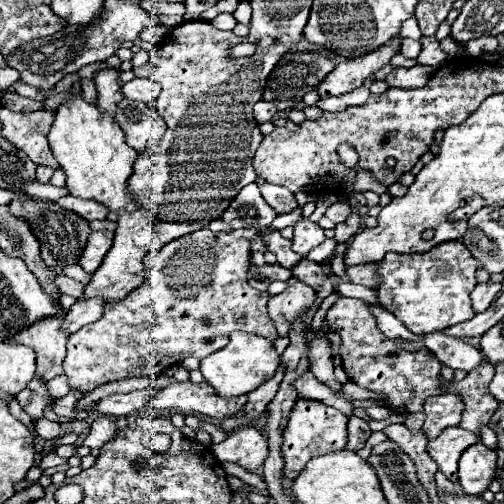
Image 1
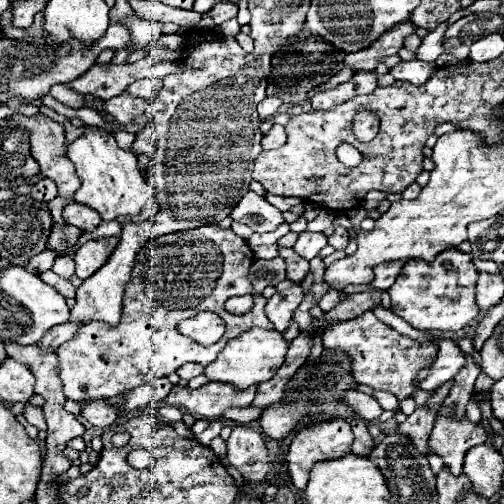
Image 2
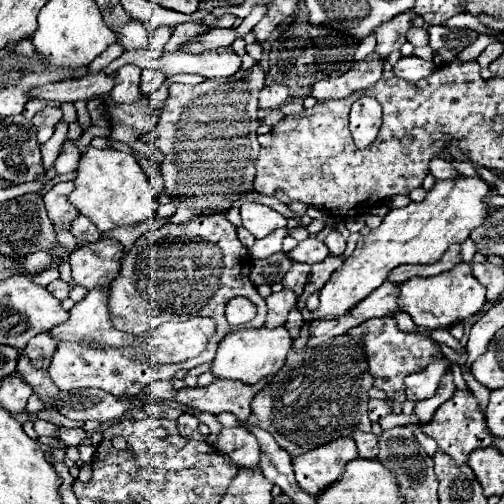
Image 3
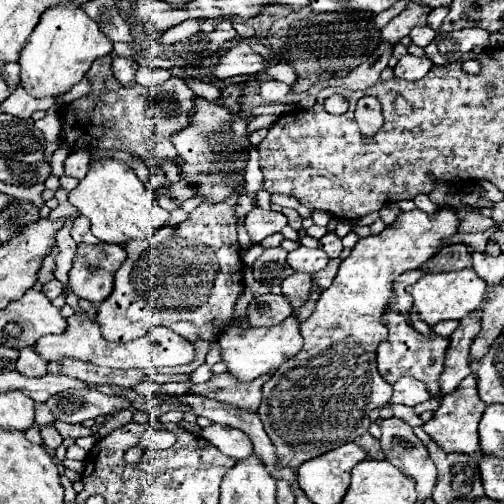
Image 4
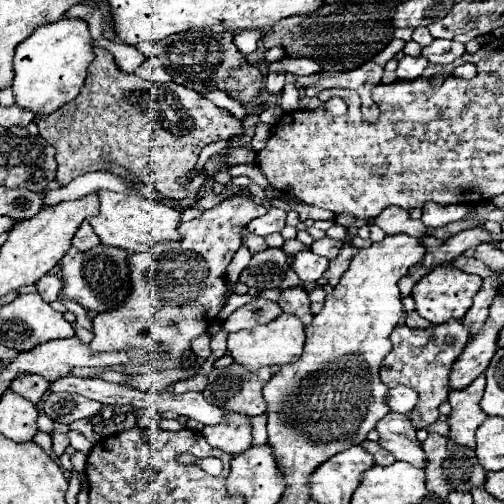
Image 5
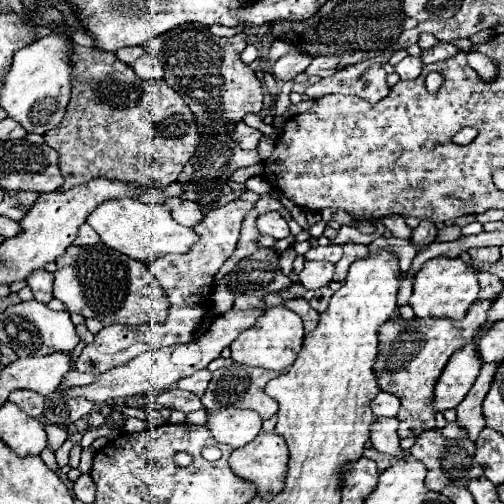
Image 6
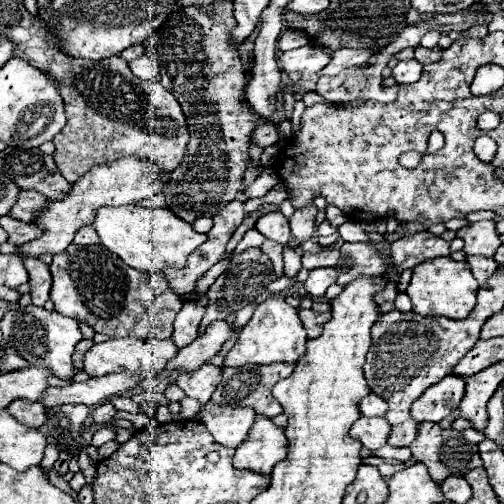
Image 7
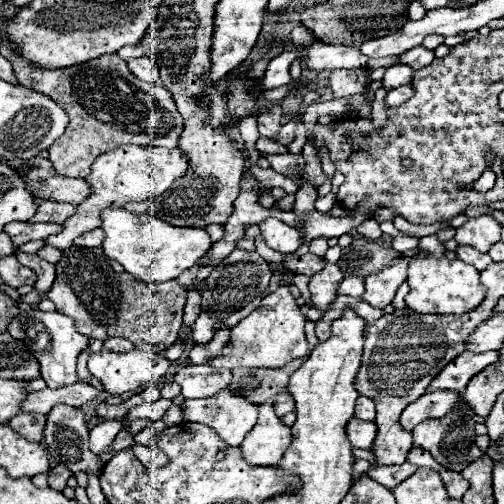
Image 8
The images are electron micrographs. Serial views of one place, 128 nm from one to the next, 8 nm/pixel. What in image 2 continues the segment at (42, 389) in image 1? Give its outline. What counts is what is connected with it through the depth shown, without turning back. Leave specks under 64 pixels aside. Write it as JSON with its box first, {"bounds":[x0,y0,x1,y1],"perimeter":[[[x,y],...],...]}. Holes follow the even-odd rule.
{"bounds":[24,402,46,430],"perimeter":[[[26,402],[26,406],[24,406],[24,416],[26,416],[26,420],[28,420],[32,426],[36,426],[38,430],[46,430],[44,412],[42,412],[40,406],[32,406],[30,402]]]}

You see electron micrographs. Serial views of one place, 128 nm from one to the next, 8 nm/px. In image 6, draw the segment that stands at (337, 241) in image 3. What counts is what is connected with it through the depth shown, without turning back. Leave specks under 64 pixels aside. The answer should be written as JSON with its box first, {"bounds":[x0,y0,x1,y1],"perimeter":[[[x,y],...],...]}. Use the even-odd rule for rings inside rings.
{"bounds":[306,244,342,262],"perimeter":[[[328,244],[328,246],[312,246],[306,256],[306,260],[326,260],[326,262],[338,262],[342,258],[342,246],[340,244]]]}

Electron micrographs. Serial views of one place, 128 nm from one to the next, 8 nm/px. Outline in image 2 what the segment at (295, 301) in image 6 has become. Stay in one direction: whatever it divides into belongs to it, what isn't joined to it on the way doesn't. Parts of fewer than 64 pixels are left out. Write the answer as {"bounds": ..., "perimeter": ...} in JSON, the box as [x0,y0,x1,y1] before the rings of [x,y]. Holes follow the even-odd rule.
{"bounds":[278,246,308,282],"perimeter":[[[278,246],[278,254],[280,258],[284,258],[286,262],[286,272],[288,272],[288,278],[294,280],[294,282],[302,282],[304,276],[308,274],[308,260],[304,260],[302,256],[298,256],[294,252],[294,248],[284,248],[284,246]]]}

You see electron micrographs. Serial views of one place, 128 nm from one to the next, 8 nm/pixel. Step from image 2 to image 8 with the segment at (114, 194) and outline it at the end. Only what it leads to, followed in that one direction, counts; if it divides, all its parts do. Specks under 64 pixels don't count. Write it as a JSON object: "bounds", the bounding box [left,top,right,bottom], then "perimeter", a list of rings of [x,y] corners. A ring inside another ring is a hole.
{"bounds":[100,208,212,284],"perimeter":[[[106,208],[100,218],[100,228],[106,234],[102,242],[104,254],[120,262],[134,278],[148,284],[178,278],[182,270],[194,266],[198,258],[212,246],[212,240],[204,228],[176,228],[150,214],[134,214],[124,208]]]}

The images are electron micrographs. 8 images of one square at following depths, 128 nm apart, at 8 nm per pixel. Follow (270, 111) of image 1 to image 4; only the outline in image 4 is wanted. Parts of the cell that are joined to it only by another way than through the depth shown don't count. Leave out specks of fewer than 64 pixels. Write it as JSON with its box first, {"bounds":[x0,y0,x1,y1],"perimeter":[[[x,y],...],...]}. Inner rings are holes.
{"bounds":[260,80,290,102],"perimeter":[[[262,80],[260,82],[260,94],[264,102],[280,102],[290,92],[290,86],[278,80]]]}

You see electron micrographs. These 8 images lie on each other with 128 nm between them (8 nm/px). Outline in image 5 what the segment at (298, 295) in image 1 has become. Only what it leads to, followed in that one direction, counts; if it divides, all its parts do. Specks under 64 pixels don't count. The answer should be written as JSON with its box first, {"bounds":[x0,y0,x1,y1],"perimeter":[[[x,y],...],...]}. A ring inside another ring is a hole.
{"bounds":[222,300,282,332],"perimeter":[[[252,300],[248,304],[244,304],[242,308],[238,308],[234,314],[230,314],[226,318],[226,322],[222,324],[222,328],[226,332],[238,332],[238,330],[250,330],[256,324],[268,324],[272,320],[276,320],[282,314],[278,302],[272,300]]]}

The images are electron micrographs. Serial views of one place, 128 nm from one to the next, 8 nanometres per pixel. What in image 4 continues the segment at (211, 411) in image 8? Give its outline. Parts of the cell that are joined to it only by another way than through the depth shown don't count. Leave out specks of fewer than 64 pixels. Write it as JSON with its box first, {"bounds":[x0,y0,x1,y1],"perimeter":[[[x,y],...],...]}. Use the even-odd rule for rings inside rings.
{"bounds":[200,424,254,460],"perimeter":[[[212,424],[210,428],[204,428],[200,434],[204,440],[214,444],[222,454],[234,458],[234,460],[244,460],[248,458],[254,448],[252,442],[248,440],[246,432],[240,432],[236,428],[228,428],[222,424]]]}

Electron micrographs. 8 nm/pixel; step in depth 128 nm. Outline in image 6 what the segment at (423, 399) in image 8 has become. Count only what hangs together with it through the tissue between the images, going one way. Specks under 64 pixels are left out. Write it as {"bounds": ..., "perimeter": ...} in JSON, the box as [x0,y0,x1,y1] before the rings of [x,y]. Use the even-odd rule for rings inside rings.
{"bounds":[434,322,492,412],"perimeter":[[[486,322],[476,332],[476,336],[464,348],[460,348],[460,352],[456,352],[456,356],[452,356],[452,360],[448,360],[448,364],[434,388],[434,394],[436,394],[434,410],[436,412],[442,412],[446,408],[456,408],[464,400],[468,390],[474,386],[476,376],[480,374],[480,370],[484,366],[476,344],[478,344],[480,336],[490,328],[492,328],[492,324]]]}

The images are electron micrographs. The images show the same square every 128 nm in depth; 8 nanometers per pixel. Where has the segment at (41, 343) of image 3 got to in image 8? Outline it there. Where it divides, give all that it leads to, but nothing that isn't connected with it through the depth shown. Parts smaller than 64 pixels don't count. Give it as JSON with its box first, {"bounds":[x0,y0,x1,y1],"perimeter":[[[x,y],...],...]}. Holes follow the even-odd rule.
{"bounds":[8,412,46,442],"perimeter":[[[18,412],[8,424],[26,440],[38,440],[40,442],[42,430],[44,430],[44,424],[46,424],[46,416],[36,414],[36,412]]]}

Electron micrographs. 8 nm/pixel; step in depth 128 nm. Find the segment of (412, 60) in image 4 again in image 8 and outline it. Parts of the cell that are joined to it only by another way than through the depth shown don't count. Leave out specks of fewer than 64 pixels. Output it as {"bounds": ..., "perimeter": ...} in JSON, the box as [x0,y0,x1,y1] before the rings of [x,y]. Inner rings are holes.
{"bounds":[382,64,414,90],"perimeter":[[[394,64],[386,70],[382,86],[386,90],[392,90],[392,88],[398,88],[402,84],[408,84],[412,80],[412,76],[414,76],[414,70],[408,68],[408,64]]]}

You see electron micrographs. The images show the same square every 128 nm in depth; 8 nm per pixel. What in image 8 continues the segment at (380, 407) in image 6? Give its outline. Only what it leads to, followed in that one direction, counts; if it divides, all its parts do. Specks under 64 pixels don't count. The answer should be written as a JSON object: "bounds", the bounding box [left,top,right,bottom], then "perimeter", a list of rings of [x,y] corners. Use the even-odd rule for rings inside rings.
{"bounds":[356,396,376,420],"perimeter":[[[358,396],[358,400],[356,400],[356,418],[360,418],[360,420],[374,420],[376,418],[376,408],[374,408],[372,398]]]}

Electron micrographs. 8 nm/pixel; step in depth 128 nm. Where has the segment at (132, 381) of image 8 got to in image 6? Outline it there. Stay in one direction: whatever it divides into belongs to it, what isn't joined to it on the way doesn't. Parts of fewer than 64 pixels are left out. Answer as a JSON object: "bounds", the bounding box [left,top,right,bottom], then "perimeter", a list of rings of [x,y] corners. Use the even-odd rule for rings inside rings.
{"bounds":[76,200,254,372],"perimeter":[[[232,200],[230,204],[210,210],[204,220],[200,220],[194,226],[194,232],[200,236],[200,240],[186,252],[186,254],[172,254],[172,256],[162,256],[160,260],[154,260],[150,264],[152,274],[156,280],[170,280],[166,292],[170,300],[168,316],[164,322],[154,324],[154,326],[122,326],[122,324],[112,324],[104,326],[92,344],[88,344],[82,354],[76,360],[76,370],[78,372],[106,372],[114,366],[128,364],[136,356],[148,352],[148,350],[158,350],[162,346],[174,346],[174,344],[186,344],[192,340],[194,330],[202,324],[202,320],[208,314],[210,298],[212,298],[212,288],[214,288],[214,276],[222,268],[222,264],[232,256],[238,244],[240,236],[240,224],[244,216],[254,208],[254,204],[244,202],[244,200]]]}

